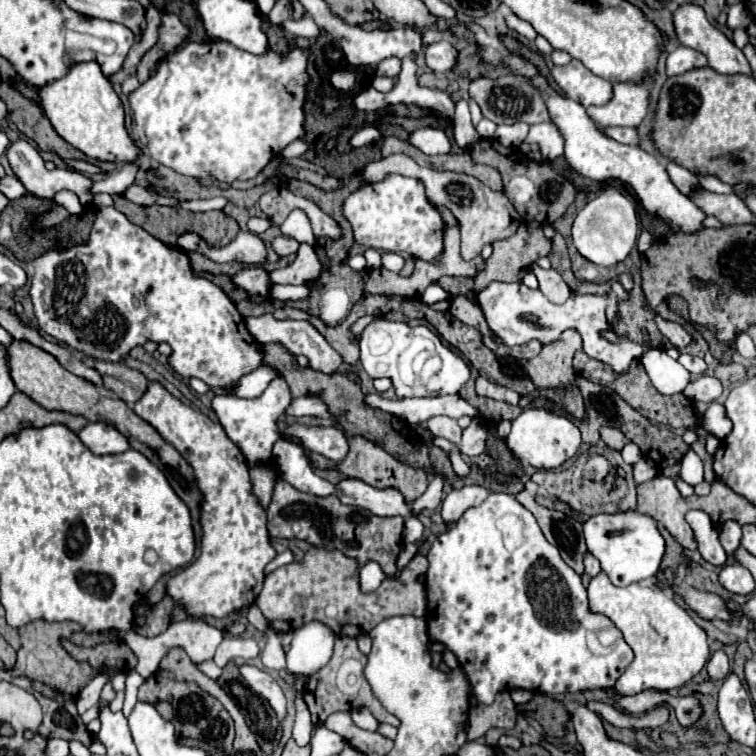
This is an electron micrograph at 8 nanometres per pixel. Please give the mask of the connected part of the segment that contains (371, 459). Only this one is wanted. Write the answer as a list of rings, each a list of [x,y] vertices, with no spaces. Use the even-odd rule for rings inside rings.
[[[360,435],[350,437],[348,445],[350,445],[350,451],[344,457],[344,461],[340,461],[340,463],[328,461],[326,457],[320,457],[318,453],[310,453],[310,461],[314,463],[316,469],[334,469],[342,477],[354,477],[354,479],[360,479],[360,481],[370,481],[372,487],[394,487],[404,495],[404,499],[408,503],[416,501],[426,491],[428,475],[426,475],[424,469],[412,469],[410,465],[404,465],[402,461],[394,459],[390,453],[380,449],[376,443],[372,443],[372,441],[368,441],[368,439],[360,437]]]

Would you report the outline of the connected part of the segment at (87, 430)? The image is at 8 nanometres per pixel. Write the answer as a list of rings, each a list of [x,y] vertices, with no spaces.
[[[88,423],[78,433],[78,437],[94,455],[112,455],[112,453],[124,453],[130,449],[128,439],[112,425],[106,425],[106,423]]]

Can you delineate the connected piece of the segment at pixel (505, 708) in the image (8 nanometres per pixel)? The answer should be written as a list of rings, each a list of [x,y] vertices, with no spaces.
[[[498,693],[496,701],[492,705],[476,707],[476,711],[470,711],[470,727],[468,727],[468,741],[476,741],[486,735],[492,727],[510,729],[516,723],[516,707],[510,699],[510,693]]]

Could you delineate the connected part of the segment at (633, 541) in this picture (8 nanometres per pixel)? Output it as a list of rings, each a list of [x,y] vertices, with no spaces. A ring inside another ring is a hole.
[[[636,509],[624,513],[600,513],[592,515],[584,523],[584,537],[588,551],[600,561],[602,571],[614,585],[630,585],[652,579],[662,563],[666,543],[654,517],[648,517]]]

